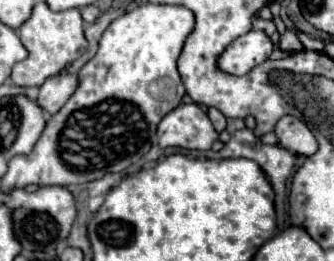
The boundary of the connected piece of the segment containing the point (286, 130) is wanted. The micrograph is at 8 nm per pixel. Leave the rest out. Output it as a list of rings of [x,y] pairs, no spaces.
[[[291,115],[281,117],[277,121],[277,125],[275,125],[275,133],[277,133],[279,145],[285,147],[291,153],[309,157],[309,155],[313,155],[317,151],[317,141],[315,141],[313,133],[297,117],[291,117]]]

